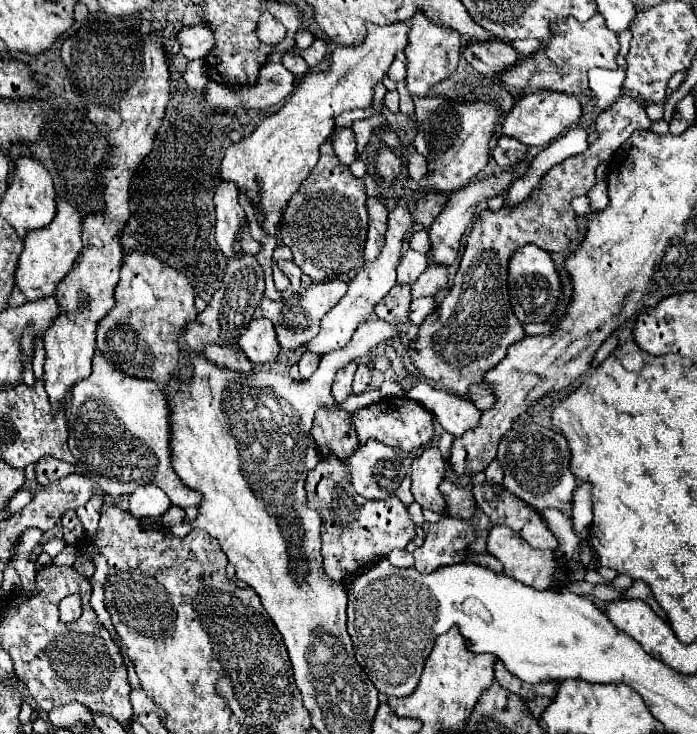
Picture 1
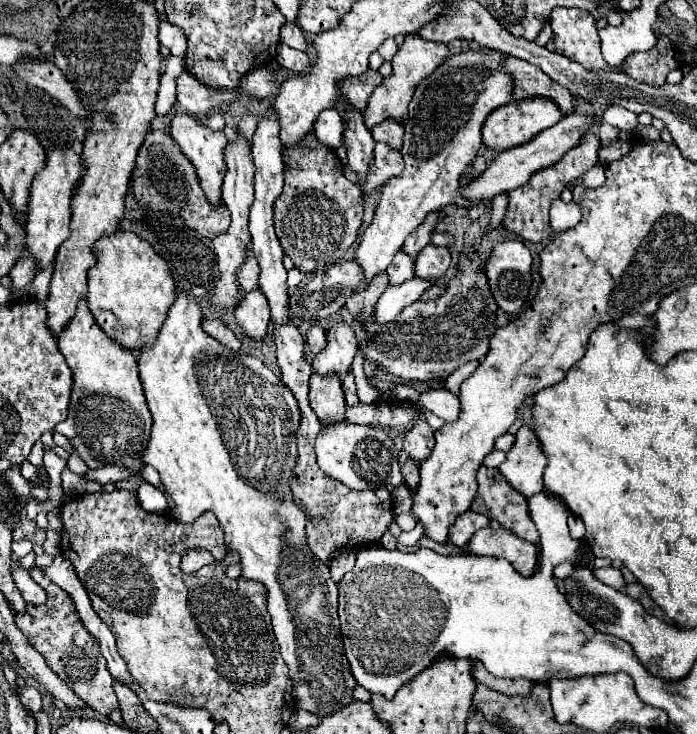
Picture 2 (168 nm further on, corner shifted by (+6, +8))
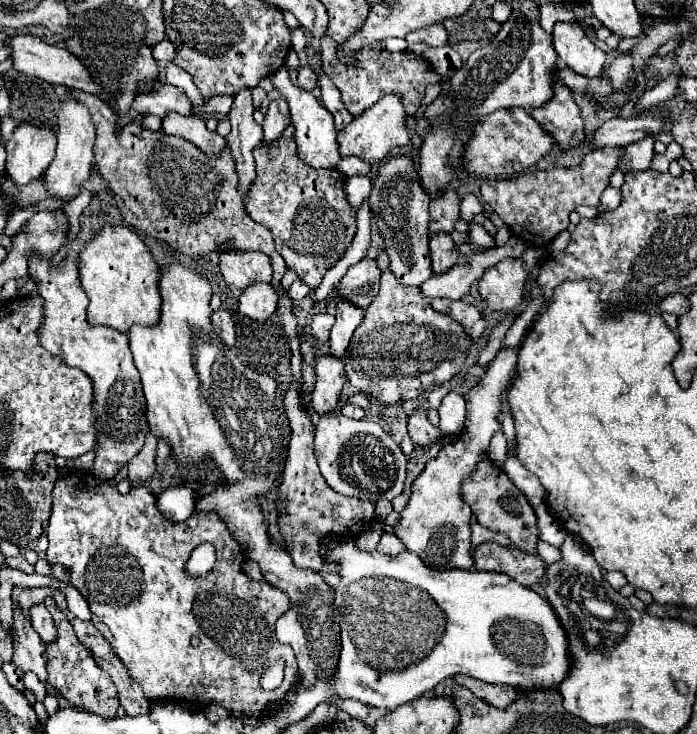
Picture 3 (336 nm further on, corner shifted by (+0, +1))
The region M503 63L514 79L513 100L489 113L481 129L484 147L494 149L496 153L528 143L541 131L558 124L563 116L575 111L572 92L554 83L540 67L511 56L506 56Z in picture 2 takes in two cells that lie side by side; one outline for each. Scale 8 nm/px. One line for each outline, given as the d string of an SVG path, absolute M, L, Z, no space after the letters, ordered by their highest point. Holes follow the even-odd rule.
M506 56L503 63L504 68L514 79L513 101L544 98L549 102L554 102L563 116L575 111L575 96L572 92L554 83L540 67L511 56Z
M544 98L523 99L523 101L510 101L503 107L494 109L489 113L486 121L482 124L482 143L486 149L494 149L496 153L524 145L536 135L559 123L563 114L559 112L554 102Z

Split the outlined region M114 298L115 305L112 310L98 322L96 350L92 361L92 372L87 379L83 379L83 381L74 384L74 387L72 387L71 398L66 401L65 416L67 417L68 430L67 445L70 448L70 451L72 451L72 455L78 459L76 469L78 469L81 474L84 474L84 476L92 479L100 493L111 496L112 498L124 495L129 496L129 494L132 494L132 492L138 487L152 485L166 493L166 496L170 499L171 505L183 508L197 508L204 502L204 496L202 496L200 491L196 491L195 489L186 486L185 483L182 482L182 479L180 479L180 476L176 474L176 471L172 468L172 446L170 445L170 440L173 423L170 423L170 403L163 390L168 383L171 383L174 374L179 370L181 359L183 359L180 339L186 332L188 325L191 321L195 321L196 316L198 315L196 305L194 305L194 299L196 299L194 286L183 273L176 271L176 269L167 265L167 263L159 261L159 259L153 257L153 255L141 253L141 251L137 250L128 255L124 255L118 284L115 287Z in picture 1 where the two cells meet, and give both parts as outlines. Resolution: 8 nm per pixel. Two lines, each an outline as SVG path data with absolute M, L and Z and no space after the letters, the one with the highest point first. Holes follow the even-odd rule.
M137 250L124 255L114 298L112 310L98 322L96 350L122 373L166 388L183 359L180 339L198 315L192 282L157 257Z
M95 350L90 376L87 379L83 379L83 381L74 384L74 387L72 387L71 398L66 401L65 407L68 430L67 445L70 448L70 451L72 451L72 455L78 459L76 469L78 469L81 474L84 474L84 476L92 479L100 493L111 496L112 498L124 495L129 496L129 494L132 494L132 492L138 487L143 485L152 485L158 487L161 491L166 493L166 496L170 499L171 505L183 508L199 507L201 503L204 502L204 496L202 496L202 493L186 486L185 483L182 482L182 479L180 479L180 476L176 474L176 471L172 468L172 446L170 445L170 440L173 423L170 423L170 412L171 409L168 397L164 394L163 388L159 387L157 383L146 379L135 379L130 377L130 375L122 373L120 369L113 366L112 362L108 362L108 359L104 358L104 355L102 355L100 351Z

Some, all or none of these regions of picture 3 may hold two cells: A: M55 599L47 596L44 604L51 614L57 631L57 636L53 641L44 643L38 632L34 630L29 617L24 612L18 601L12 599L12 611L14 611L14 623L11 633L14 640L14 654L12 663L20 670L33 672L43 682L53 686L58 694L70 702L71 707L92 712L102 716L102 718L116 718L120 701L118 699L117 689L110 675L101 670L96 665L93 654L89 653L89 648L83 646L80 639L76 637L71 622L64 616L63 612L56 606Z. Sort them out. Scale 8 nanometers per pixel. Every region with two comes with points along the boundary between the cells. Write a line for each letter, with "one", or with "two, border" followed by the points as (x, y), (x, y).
A: two, border (45, 643), (44, 653), (46, 657), (47, 682)

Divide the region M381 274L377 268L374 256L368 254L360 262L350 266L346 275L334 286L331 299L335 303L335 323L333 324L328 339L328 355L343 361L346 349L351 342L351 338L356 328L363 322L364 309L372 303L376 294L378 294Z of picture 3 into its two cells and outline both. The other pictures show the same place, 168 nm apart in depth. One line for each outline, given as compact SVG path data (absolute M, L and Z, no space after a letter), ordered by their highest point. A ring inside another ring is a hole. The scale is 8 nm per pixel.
M368 254L348 268L346 275L334 286L333 293L354 306L366 309L378 294L381 274L374 256Z
M331 293L330 297L335 303L335 323L333 324L328 339L328 355L343 361L346 349L356 328L363 322L364 309L352 305L347 299Z

